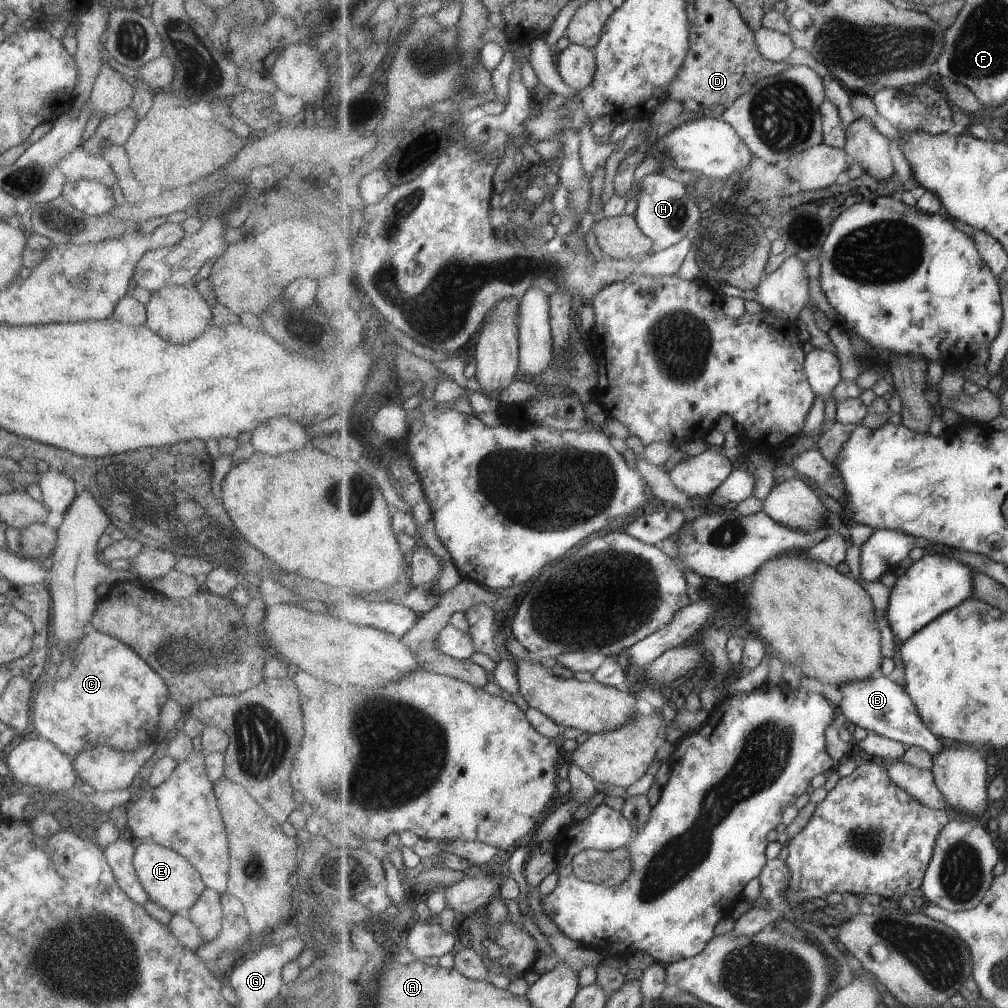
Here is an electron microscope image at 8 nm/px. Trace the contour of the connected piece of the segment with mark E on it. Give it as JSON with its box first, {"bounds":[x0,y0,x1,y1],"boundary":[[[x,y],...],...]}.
{"bounds":[132,842,206,914],"boundary":[[[141,842],[134,848],[132,865],[147,898],[171,914],[182,914],[201,896],[206,887],[199,873],[180,854],[160,844]]]}

